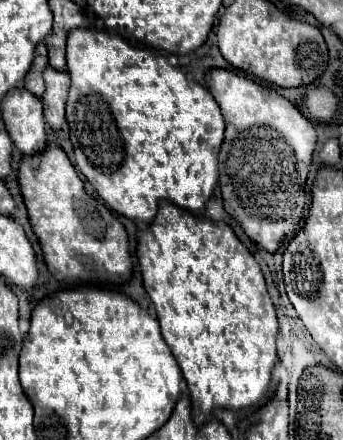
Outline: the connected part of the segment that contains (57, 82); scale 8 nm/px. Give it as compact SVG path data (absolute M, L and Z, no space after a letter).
M51 67L45 69L45 95L41 99L43 103L43 113L51 129L59 131L65 123L65 103L67 103L67 93L69 93L69 73L55 71Z

